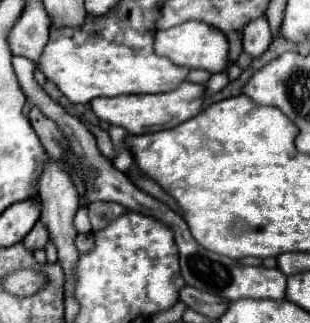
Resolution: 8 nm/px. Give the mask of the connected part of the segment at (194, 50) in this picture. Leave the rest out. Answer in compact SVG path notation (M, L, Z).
M186 21L168 31L156 31L154 51L162 57L168 57L174 65L188 69L206 69L210 73L220 73L228 67L228 41L220 29L206 25L204 21Z

